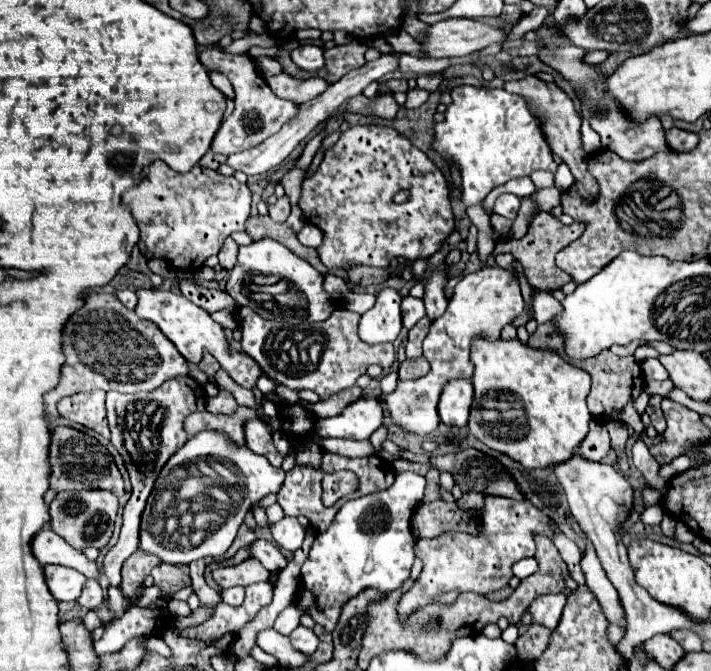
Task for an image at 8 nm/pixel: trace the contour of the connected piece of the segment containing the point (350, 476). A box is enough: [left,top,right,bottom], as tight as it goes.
[322,472,358,506]

